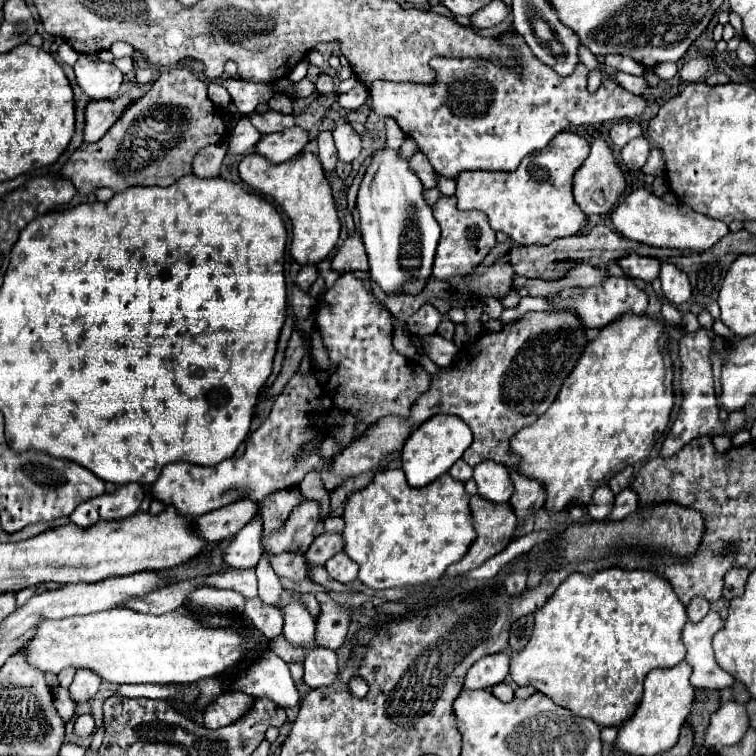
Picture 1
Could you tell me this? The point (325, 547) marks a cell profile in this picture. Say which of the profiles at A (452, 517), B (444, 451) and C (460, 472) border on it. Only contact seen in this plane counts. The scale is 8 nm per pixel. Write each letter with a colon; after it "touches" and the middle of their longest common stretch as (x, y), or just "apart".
A: touches (343, 541)
B: apart
C: apart

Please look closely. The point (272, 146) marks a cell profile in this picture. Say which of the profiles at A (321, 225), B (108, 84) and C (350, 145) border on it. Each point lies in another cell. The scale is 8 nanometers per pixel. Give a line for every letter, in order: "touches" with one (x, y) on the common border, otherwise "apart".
A: touches (271, 161)
B: apart
C: apart

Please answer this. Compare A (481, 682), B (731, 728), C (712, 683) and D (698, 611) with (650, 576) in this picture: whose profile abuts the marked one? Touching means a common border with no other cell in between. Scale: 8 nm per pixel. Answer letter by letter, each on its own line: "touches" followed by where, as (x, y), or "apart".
A: touches (509, 665)
B: apart
C: touches (683, 641)
D: touches (685, 613)

